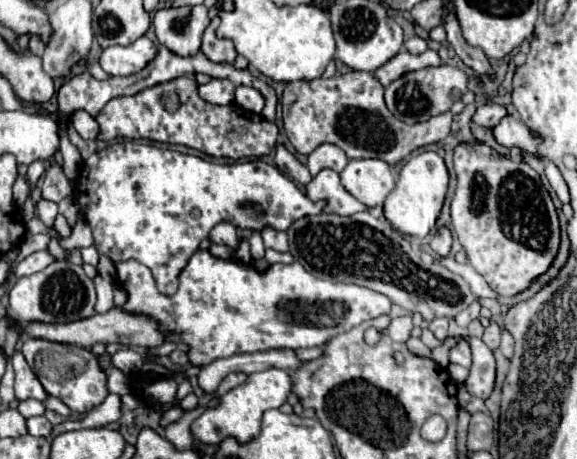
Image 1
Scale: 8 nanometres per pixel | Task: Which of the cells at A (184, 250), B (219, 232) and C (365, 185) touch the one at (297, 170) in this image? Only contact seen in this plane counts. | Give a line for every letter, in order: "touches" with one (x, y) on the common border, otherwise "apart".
A: touches (285, 174)
B: apart
C: apart

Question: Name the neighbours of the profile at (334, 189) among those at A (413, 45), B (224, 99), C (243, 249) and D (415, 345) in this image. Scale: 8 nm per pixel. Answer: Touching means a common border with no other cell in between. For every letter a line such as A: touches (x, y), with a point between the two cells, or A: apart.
A: apart
B: apart
C: apart
D: apart

